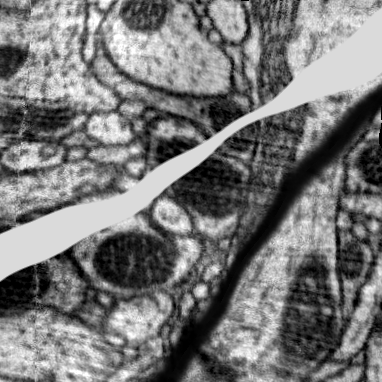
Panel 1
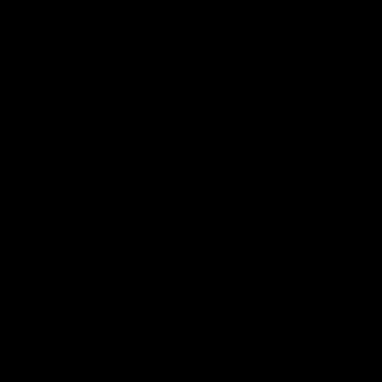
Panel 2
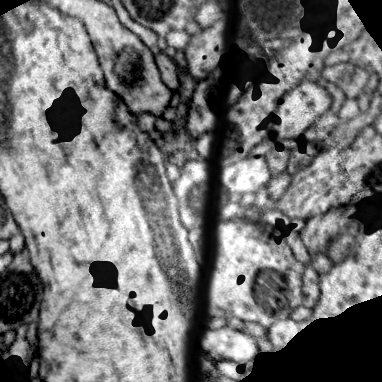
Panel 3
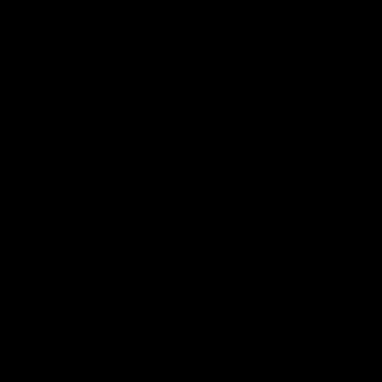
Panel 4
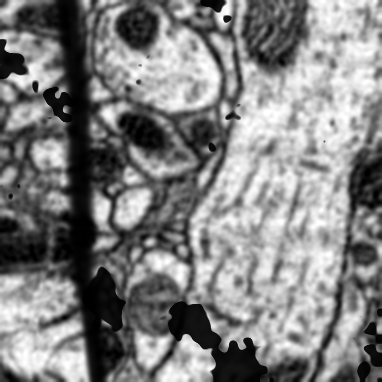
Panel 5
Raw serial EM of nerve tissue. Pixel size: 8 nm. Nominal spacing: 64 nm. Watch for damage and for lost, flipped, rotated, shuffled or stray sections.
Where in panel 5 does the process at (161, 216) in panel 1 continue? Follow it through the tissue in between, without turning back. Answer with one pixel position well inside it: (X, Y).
(133, 203)

